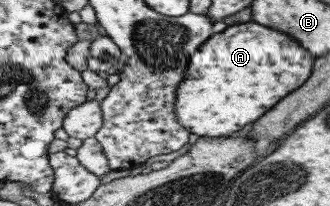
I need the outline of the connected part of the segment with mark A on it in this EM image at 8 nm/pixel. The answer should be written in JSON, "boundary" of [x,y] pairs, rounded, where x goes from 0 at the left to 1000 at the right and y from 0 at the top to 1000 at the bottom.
{"boundary":[[[767,107],[688,126],[673,155],[642,160],[591,252],[573,257],[561,383],[536,408],[530,578],[561,636],[609,670],[676,675],[724,636],[736,607],[791,568],[876,442],[906,422],[942,354],[942,277],[888,189],[815,131]]]}

